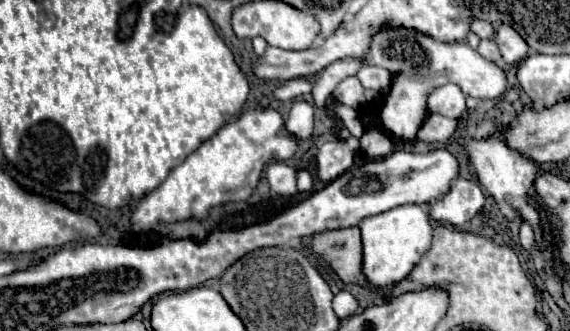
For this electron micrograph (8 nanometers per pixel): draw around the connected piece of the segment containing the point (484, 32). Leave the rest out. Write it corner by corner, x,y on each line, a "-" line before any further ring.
475,19
475,21
473,21
471,31
473,31
475,35
479,35
481,39
493,39
493,35
495,35
493,25
491,25
489,21
481,21
481,19

